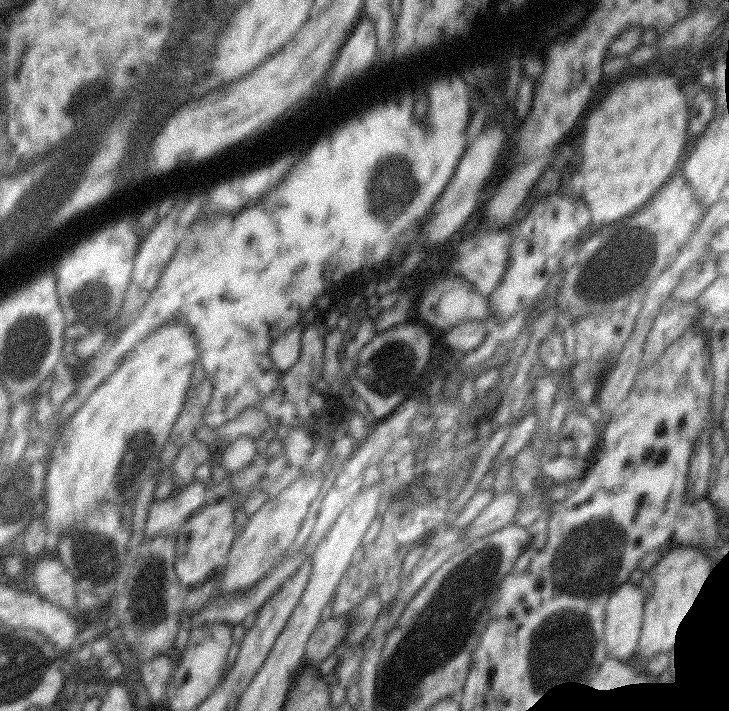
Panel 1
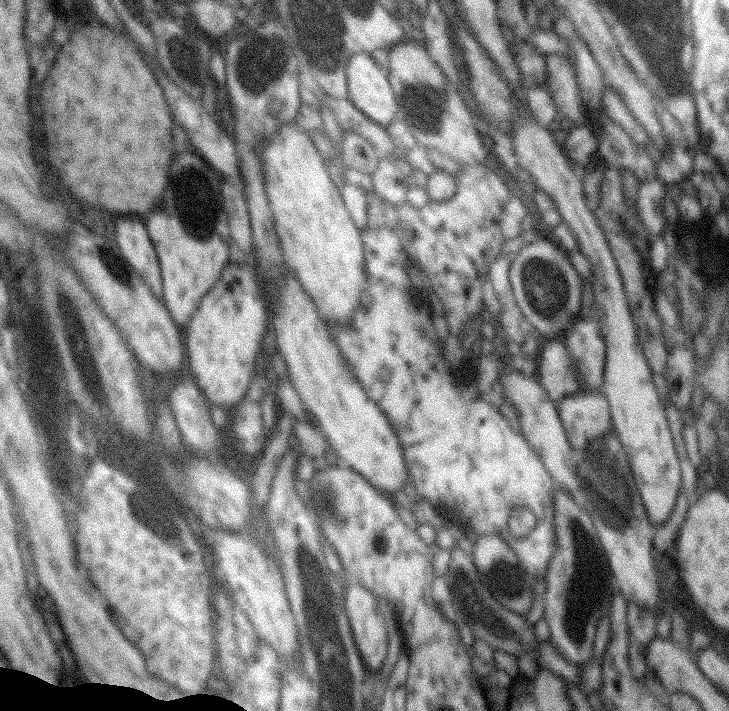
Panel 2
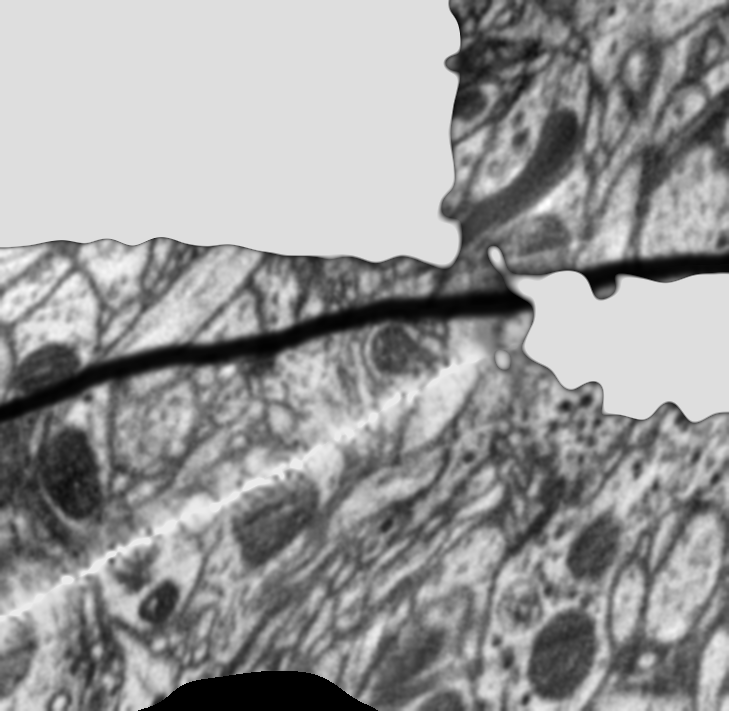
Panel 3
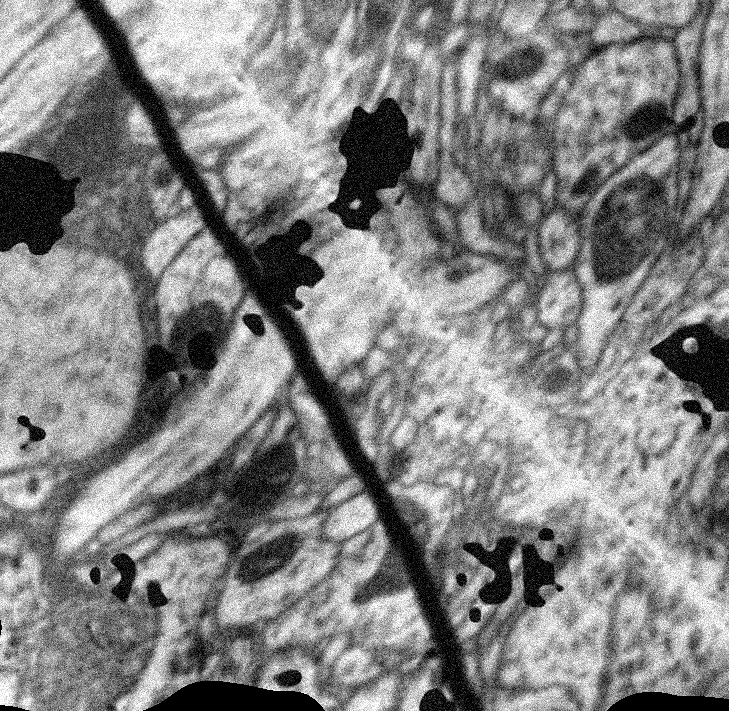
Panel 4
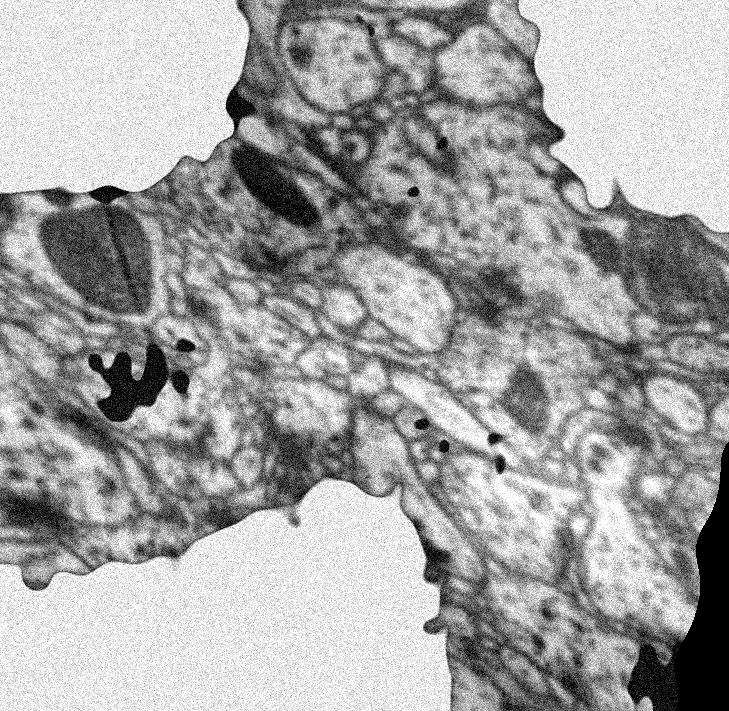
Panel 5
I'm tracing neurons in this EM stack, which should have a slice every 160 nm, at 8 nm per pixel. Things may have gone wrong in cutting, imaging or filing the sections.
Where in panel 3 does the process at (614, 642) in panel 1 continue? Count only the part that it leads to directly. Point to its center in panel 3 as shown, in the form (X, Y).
(627, 603)

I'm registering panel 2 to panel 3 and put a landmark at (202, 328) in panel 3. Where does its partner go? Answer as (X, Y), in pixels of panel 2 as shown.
(317, 315)

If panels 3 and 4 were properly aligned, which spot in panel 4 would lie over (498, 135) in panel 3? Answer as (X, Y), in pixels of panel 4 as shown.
(586, 100)

